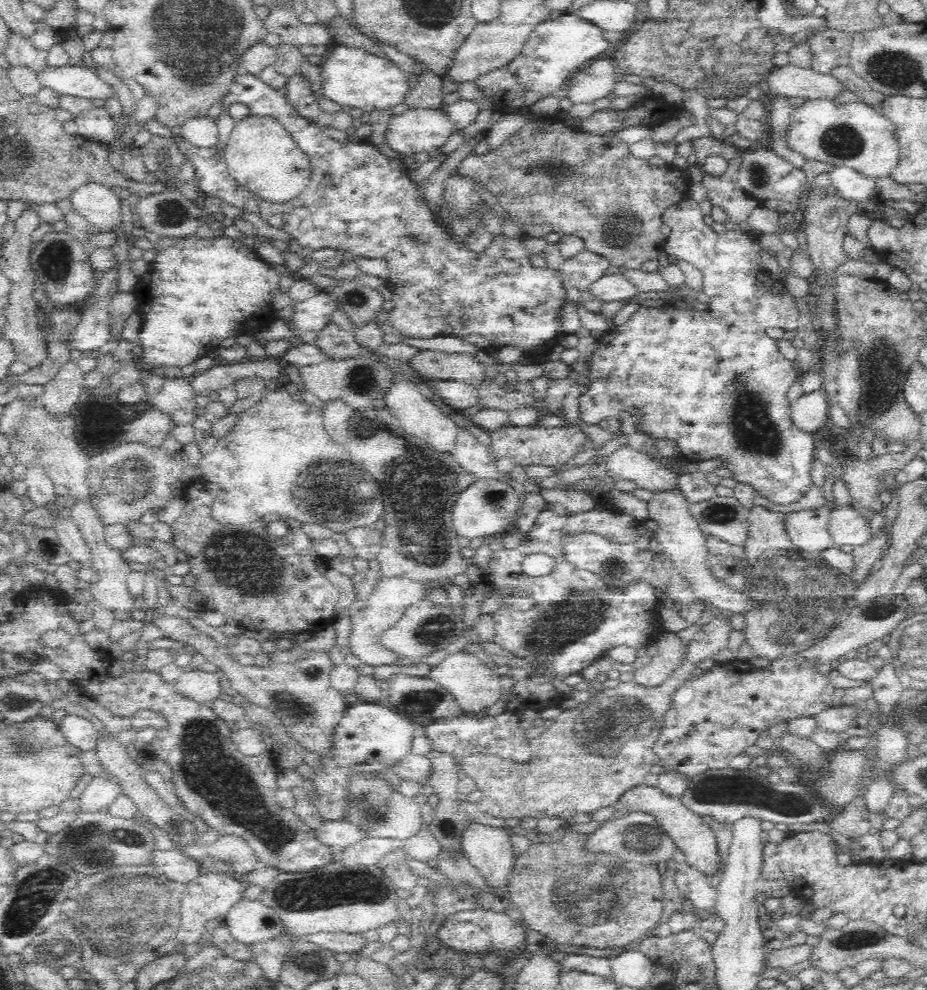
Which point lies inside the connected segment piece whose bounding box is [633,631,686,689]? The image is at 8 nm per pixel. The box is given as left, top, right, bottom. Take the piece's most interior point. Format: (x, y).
(669, 651)

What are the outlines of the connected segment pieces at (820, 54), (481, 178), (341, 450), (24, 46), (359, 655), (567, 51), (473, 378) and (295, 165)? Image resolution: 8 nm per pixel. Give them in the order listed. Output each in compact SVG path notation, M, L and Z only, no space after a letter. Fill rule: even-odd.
M828 28L806 40L813 52L812 69L828 74L832 66L848 65L852 36L852 33Z
M556 117L551 118L536 118L528 121L517 134L507 138L499 148L494 151L488 151L485 154L472 154L466 156L460 163L449 170L452 177L464 177L473 180L479 184L487 193L488 197L493 197L497 202L509 213L511 221L520 225L523 238L545 238L550 232L558 232L562 234L575 234L579 236L585 244L585 248L596 253L600 253L609 260L609 264L615 265L622 269L638 269L641 264L657 258L657 251L664 247L667 240L660 226L663 224L663 215L667 209L670 209L680 200L688 198L687 190L689 180L685 172L674 168L650 168L642 159L634 157L629 152L629 146L621 142L617 136L611 135L594 135L585 131L573 128L569 124L563 124Z
M284 389L263 392L262 400L246 410L229 434L218 439L213 450L199 459L201 477L208 482L216 482L221 488L210 506L212 519L220 525L240 528L249 522L282 516L296 518L300 522L314 520L336 533L345 533L354 526L375 526L374 522L383 516L379 482L362 465L351 461L346 446L336 446L328 438L322 411L298 396L290 396Z
M11 34L4 54L12 67L26 66L40 74L48 66L47 52L34 48L30 38Z
M381 576L372 593L368 596L365 608L358 609L357 613L351 616L352 634L348 638L348 646L355 663L374 668L383 664L400 662L400 659L404 657L384 645L383 635L399 622L399 619L406 613L406 606L416 599L422 598L425 593L426 584L424 582Z
M561 12L555 17L538 23L530 32L523 49L514 60L501 69L481 76L477 83L495 102L495 110L501 111L508 104L534 104L564 87L564 82L599 58L610 44L604 30L597 23L582 18L578 13Z
M419 350L408 364L420 378L450 378L475 387L485 380L484 365L470 353Z
M244 116L234 122L224 152L228 173L238 185L272 203L289 202L308 187L312 168L292 135L272 116Z

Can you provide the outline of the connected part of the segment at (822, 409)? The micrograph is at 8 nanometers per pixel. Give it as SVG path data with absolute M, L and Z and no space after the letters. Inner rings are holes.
M820 386L812 392L803 392L789 404L791 421L804 431L815 433L828 420L827 392Z

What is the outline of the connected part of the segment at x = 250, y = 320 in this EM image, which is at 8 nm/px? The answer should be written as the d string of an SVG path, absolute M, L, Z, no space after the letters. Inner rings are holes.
M196 233L180 236L176 238L176 242L164 250L154 251L154 260L149 264L149 268L142 277L137 278L138 284L131 293L134 296L134 312L142 318L142 327L138 333L139 341L137 344L141 346L142 357L139 357L141 366L163 367L166 368L182 368L192 364L196 359L202 358L209 353L218 349L220 342L230 338L230 336L240 336L240 334L247 334L252 336L262 336L263 330L269 329L274 324L274 298L278 298L280 293L280 277L276 274L274 266L266 262L265 259L260 258L250 245L244 245L238 239L227 237L213 237L213 238L198 238Z

